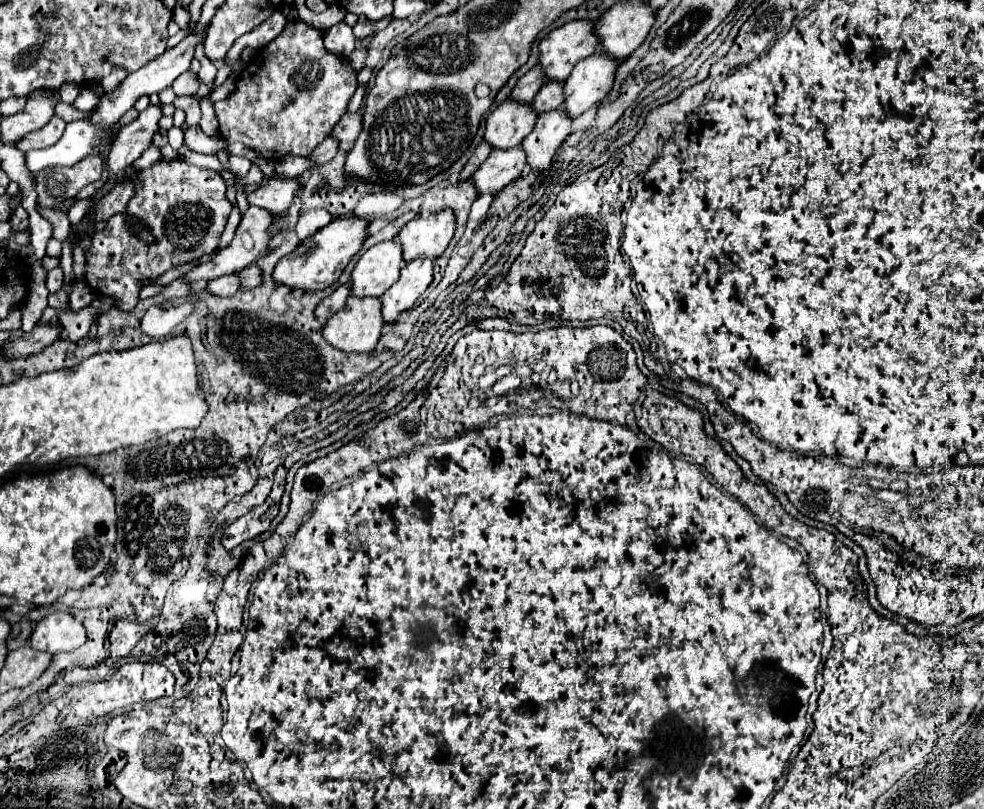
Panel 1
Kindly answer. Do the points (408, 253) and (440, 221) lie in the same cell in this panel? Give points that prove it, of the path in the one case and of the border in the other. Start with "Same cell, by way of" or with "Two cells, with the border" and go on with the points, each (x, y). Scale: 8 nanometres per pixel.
Same cell, by way of (426, 237)

